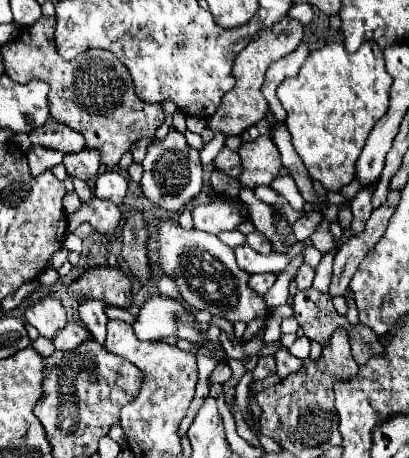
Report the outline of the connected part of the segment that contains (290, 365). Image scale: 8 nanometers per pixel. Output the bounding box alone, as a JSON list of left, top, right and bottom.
[274,349,304,379]

